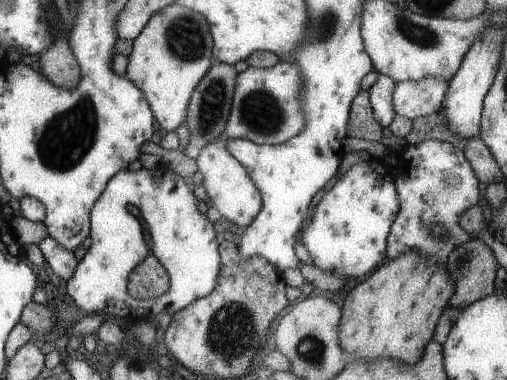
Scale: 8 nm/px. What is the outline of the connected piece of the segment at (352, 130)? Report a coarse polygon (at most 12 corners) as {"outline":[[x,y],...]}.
{"outline":[[369,90],[353,98],[346,137],[380,140]]}

